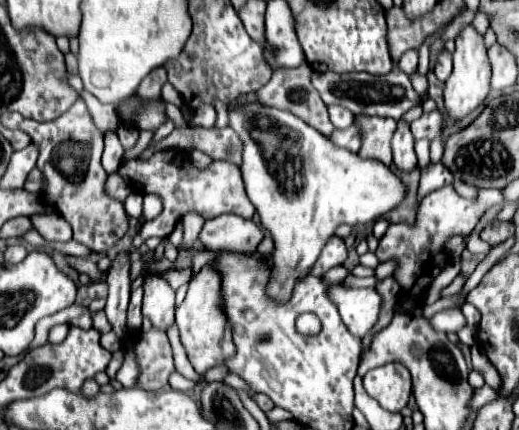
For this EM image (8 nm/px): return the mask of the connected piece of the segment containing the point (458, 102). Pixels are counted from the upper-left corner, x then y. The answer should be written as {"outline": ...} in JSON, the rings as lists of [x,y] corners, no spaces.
{"outline":[[[466,26],[460,36],[456,38],[456,52],[454,52],[454,70],[444,86],[444,110],[446,116],[454,122],[472,114],[488,96],[490,92],[490,64],[486,56],[486,48],[482,44],[482,36]]]}

